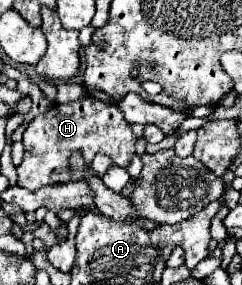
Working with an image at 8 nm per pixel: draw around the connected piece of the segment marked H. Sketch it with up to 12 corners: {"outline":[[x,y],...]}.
{"outline":[[54,104],[24,130],[18,186],[82,178],[68,156],[122,168],[136,136],[114,104]]}

